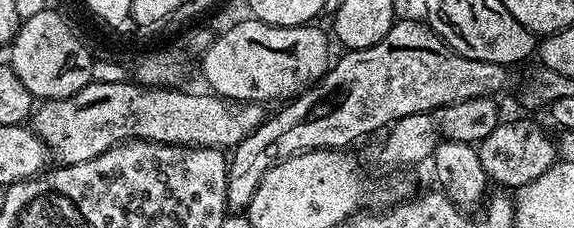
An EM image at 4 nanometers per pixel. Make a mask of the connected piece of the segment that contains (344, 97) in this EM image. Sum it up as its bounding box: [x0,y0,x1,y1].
[226,17,513,211]

